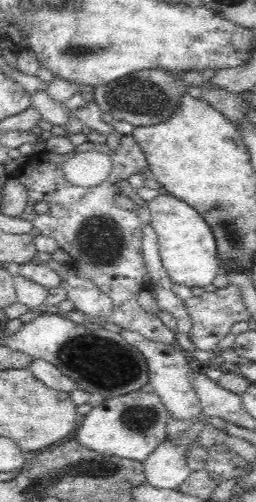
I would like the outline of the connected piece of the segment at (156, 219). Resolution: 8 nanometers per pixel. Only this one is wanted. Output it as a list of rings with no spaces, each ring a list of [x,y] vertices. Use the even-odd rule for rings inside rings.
[[[158,195],[153,200],[145,203],[145,207],[149,209],[151,214],[150,223],[158,236],[158,251],[161,255],[164,269],[172,282],[175,282],[175,284],[185,284],[189,288],[211,286],[218,273],[221,273],[220,259],[218,258],[213,231],[201,214],[195,208],[175,198],[173,195]]]

